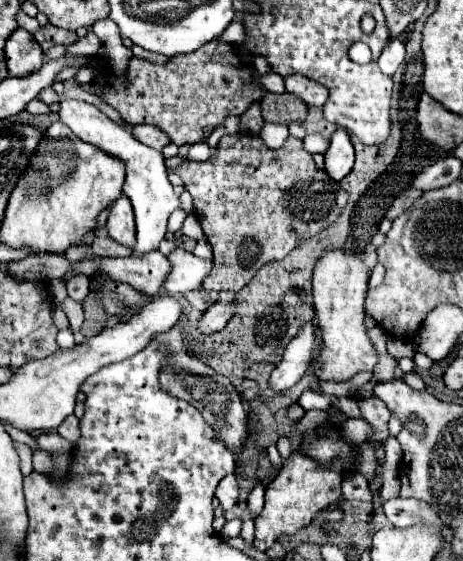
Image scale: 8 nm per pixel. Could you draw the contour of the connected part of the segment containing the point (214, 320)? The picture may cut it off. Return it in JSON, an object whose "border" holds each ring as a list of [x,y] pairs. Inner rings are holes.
{"border":[[[229,301],[229,303],[213,303],[201,317],[199,321],[199,329],[203,333],[215,333],[221,331],[231,317],[237,313],[237,301]]]}

